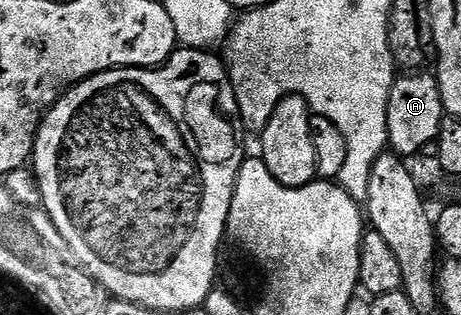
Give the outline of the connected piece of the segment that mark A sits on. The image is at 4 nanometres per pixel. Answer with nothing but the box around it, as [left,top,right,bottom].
[388,71,444,159]

